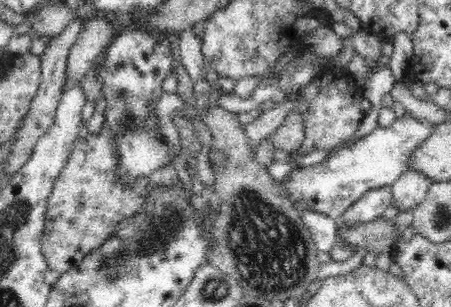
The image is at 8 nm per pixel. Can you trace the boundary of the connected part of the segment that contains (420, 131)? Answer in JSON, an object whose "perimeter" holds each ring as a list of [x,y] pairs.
{"perimeter":[[[406,113],[387,127],[378,125],[371,133],[357,139],[349,147],[333,151],[323,163],[294,168],[288,175],[288,180],[280,182],[280,186],[300,213],[303,210],[314,211],[335,219],[343,215],[367,191],[391,186],[396,179],[408,172],[413,151],[425,143],[435,127],[435,124],[421,122]]]}

